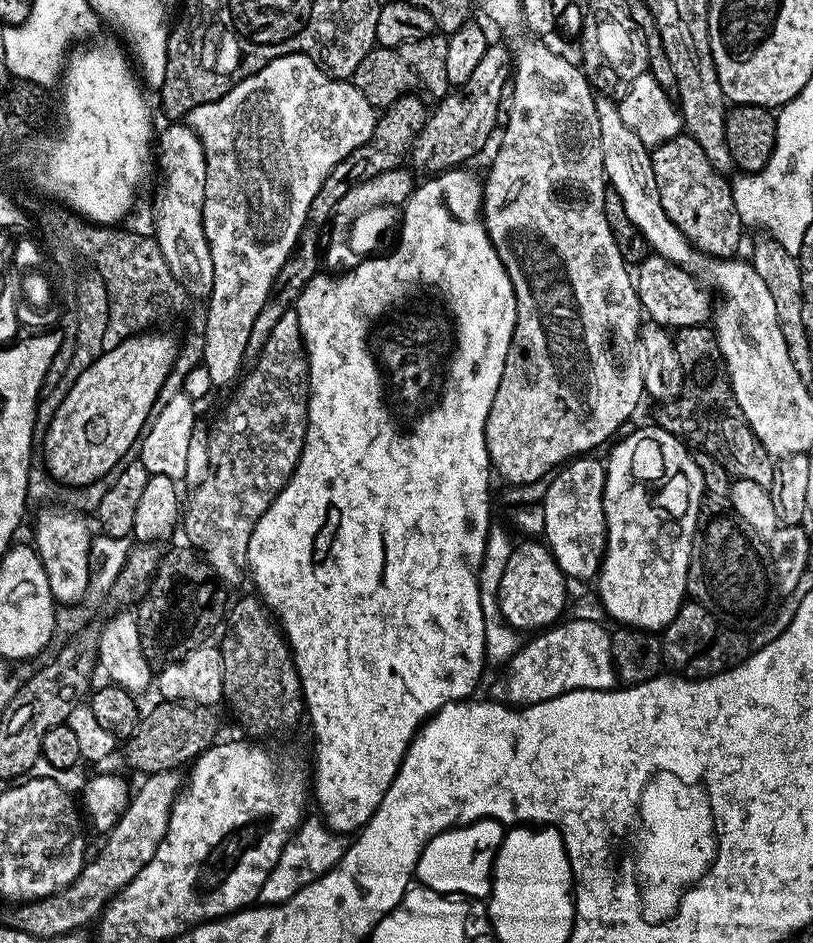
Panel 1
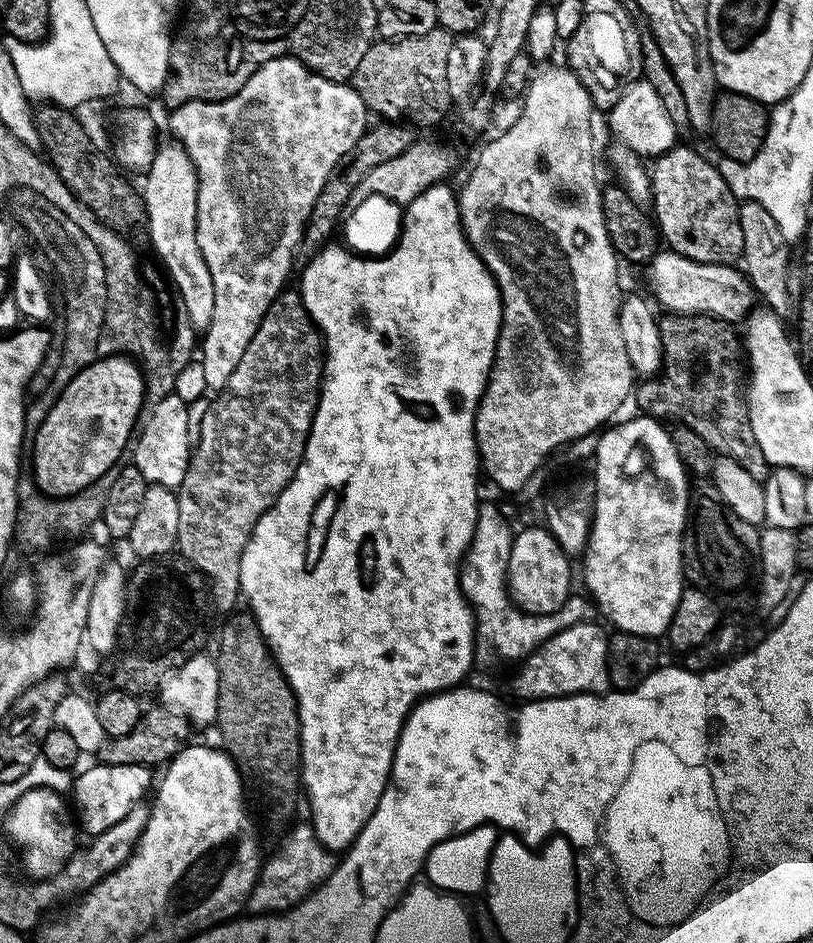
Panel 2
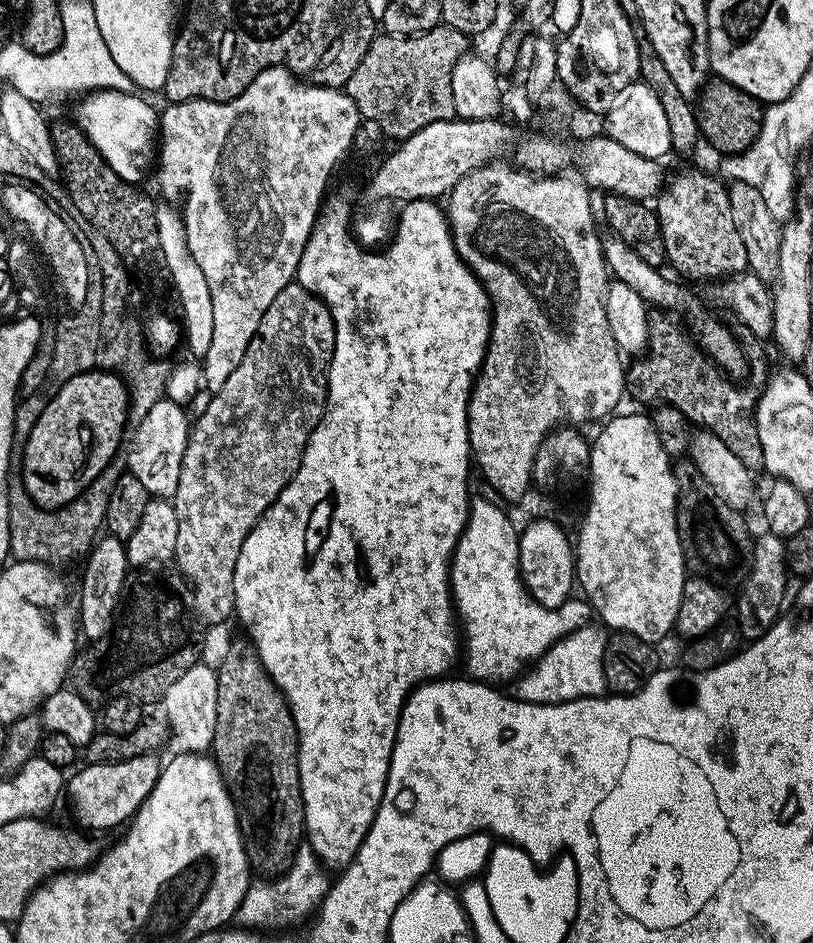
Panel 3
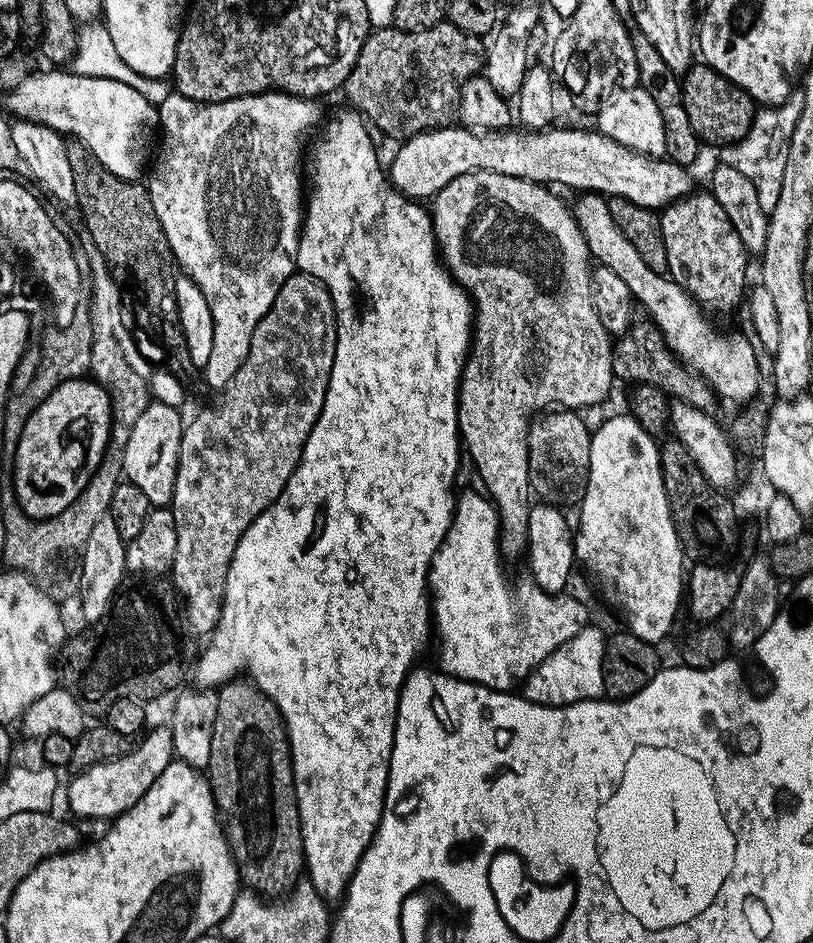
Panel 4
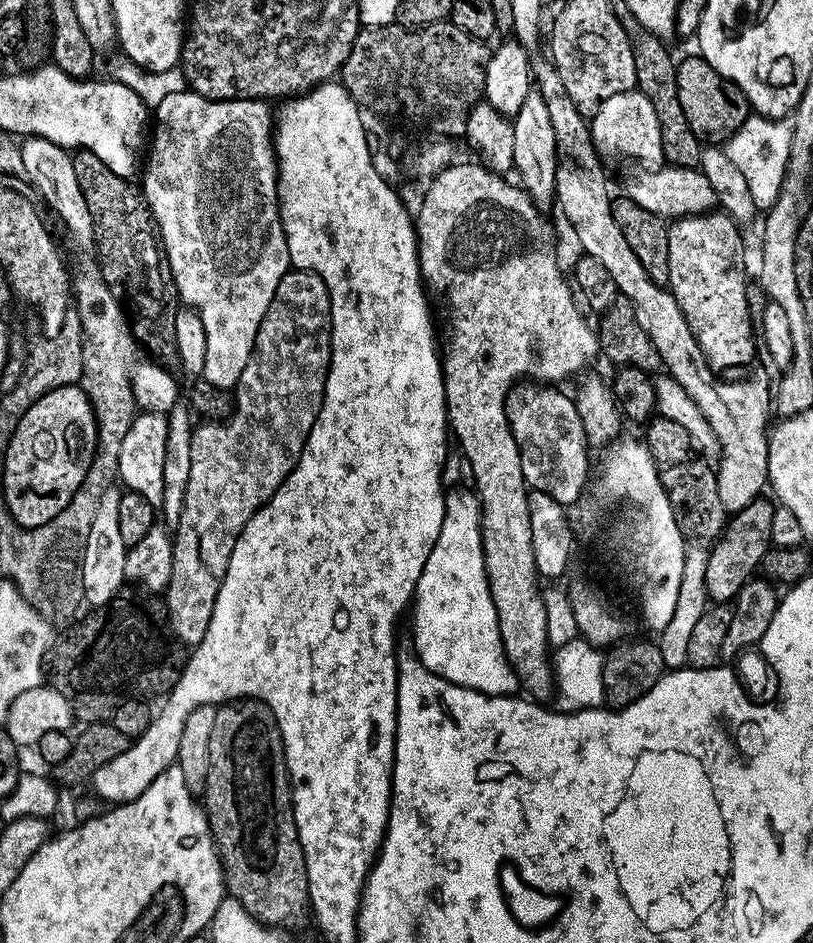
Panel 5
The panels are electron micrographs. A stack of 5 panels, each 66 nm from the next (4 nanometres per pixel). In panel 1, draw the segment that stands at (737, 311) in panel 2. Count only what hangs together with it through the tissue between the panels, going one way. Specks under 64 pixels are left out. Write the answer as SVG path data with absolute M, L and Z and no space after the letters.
M655 254L645 256L635 269L634 283L643 315L651 323L659 324L669 330L699 328L707 321L704 320L707 316L709 319L713 315L713 301L708 301L709 289L701 286L697 277L688 269L681 268L679 264L673 264L666 258Z

